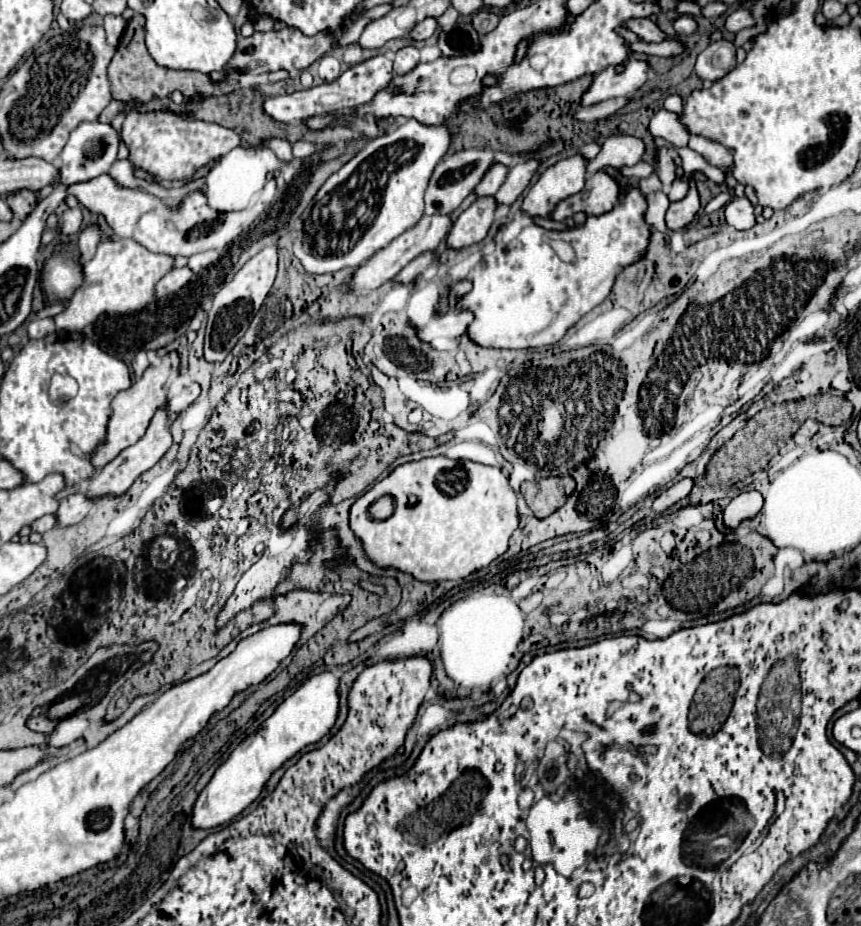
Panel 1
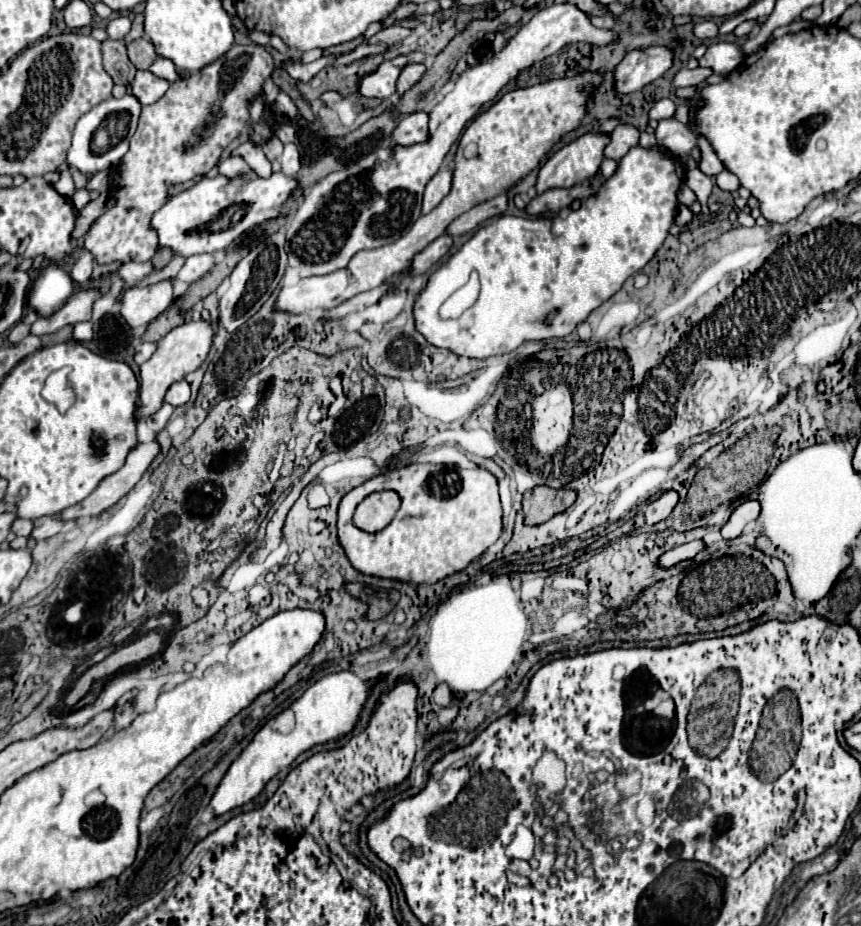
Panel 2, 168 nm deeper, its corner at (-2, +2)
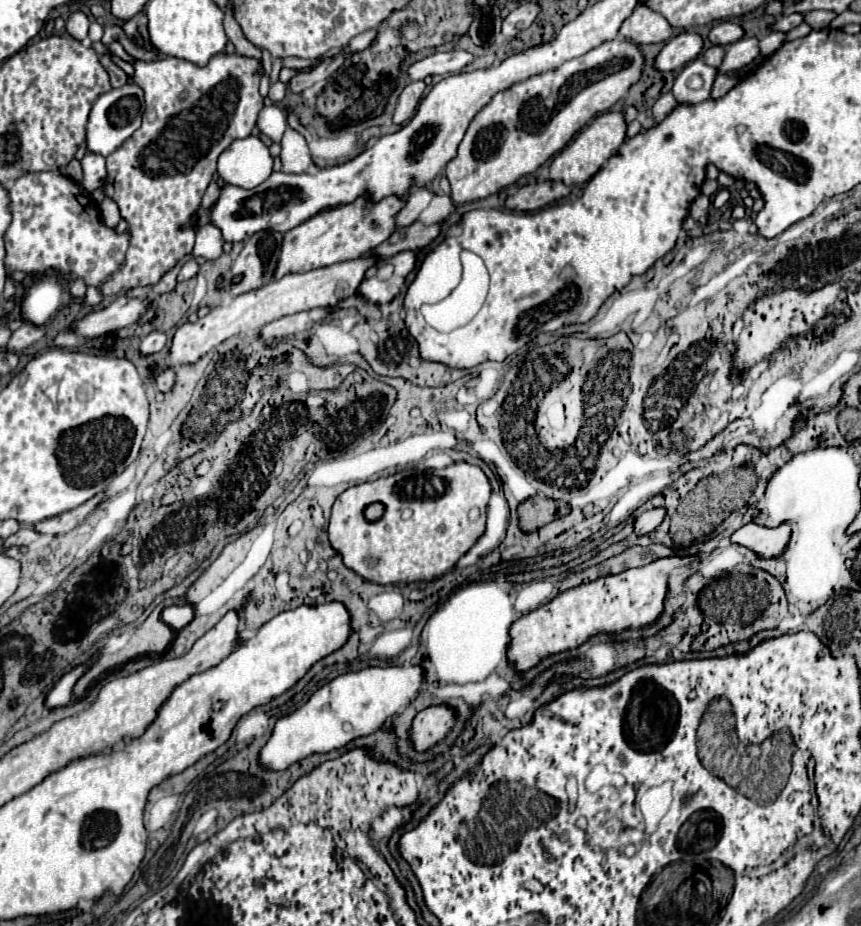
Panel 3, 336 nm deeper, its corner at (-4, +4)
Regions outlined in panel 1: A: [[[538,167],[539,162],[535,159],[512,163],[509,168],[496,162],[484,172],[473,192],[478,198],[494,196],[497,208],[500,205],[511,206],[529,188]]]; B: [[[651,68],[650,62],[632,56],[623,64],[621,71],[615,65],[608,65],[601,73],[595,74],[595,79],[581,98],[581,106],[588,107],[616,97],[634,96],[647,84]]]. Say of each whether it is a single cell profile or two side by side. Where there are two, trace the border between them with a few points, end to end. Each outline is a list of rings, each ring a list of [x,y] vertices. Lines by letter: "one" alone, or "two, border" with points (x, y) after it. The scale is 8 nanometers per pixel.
A: two, border (509, 168), (503, 183), (494, 195)
B: one

